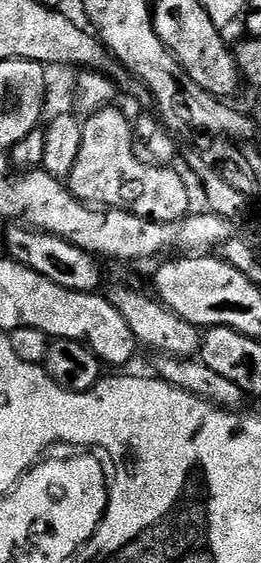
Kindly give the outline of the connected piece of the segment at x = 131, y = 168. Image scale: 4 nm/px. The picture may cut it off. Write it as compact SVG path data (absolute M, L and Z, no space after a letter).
M117 105L106 106L95 114L85 115L80 156L76 156L76 165L68 179L71 192L87 206L123 210L153 222L179 222L192 210L185 180L176 171L169 170L169 165L155 164L134 151L136 134L132 122L118 109Z

